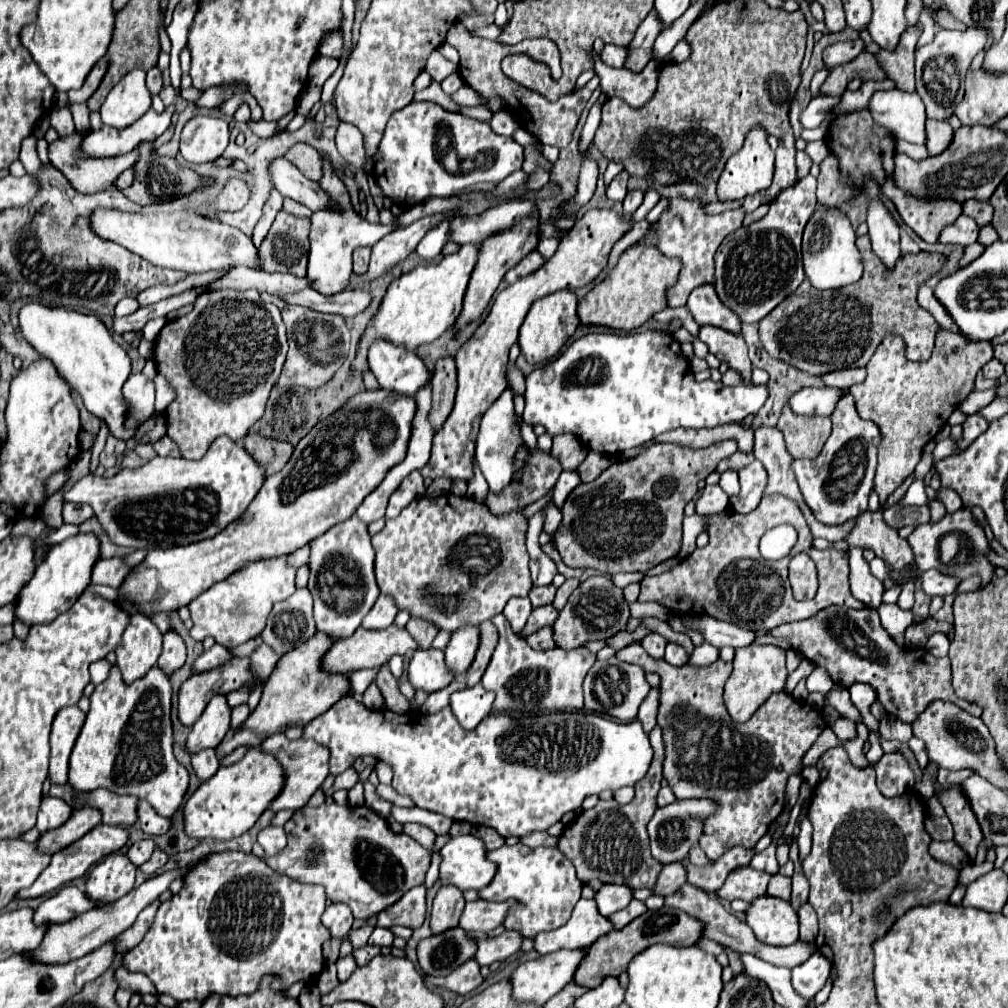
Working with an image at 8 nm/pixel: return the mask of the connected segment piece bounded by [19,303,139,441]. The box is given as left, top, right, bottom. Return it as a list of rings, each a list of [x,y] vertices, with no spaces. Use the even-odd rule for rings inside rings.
[[[29,303],[21,309],[19,323],[21,323],[21,335],[41,353],[41,357],[47,357],[55,363],[61,377],[67,379],[67,383],[83,397],[87,411],[93,413],[95,417],[99,417],[109,427],[109,433],[113,437],[117,437],[121,441],[129,441],[137,435],[139,425],[137,427],[125,427],[127,399],[121,393],[121,387],[123,387],[123,383],[127,381],[127,377],[131,373],[131,359],[129,359],[127,351],[113,341],[111,333],[107,331],[107,327],[103,325],[103,321],[99,317],[83,315],[83,313],[77,313],[77,311],[67,311],[63,307],[53,309],[53,307],[43,307],[39,303]]]

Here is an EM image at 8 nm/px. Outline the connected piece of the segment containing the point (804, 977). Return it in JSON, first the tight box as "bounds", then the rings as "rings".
{"bounds":[793,951,831,1001],"rings":[[[817,951],[809,961],[793,969],[795,991],[807,1001],[811,1001],[817,995],[817,991],[821,991],[823,985],[827,983],[829,971],[831,971],[831,963]]]}

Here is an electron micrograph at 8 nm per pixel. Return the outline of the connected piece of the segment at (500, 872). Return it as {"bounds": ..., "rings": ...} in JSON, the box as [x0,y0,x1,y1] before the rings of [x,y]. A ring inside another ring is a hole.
{"bounds":[479,845,583,939],"rings":[[[503,845],[501,849],[487,853],[487,859],[497,865],[497,873],[493,881],[479,891],[479,899],[485,901],[515,899],[515,905],[507,911],[507,917],[503,919],[503,927],[507,931],[519,931],[523,937],[533,939],[537,933],[559,929],[563,927],[563,923],[569,921],[571,911],[581,897],[583,883],[577,879],[575,867],[563,853],[545,847],[523,851],[517,849],[517,845],[513,847]]]}

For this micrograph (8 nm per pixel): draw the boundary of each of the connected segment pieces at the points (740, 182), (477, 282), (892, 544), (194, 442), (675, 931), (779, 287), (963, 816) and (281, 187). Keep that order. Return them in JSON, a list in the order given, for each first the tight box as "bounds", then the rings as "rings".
[{"bounds":[717,127,775,201],"rings":[[[753,127],[745,139],[743,149],[727,159],[725,169],[717,183],[717,199],[719,201],[735,201],[735,199],[745,199],[747,195],[769,189],[771,179],[773,179],[773,161],[775,161],[775,153],[767,145],[767,133],[761,127]]]},{"bounds":[457,211,539,327],"rings":[[[535,211],[535,215],[531,215],[531,219],[523,219],[523,223],[517,223],[515,227],[511,227],[511,231],[503,231],[503,235],[491,235],[491,239],[485,239],[481,243],[481,253],[479,253],[479,261],[475,265],[475,271],[471,275],[471,281],[469,281],[469,287],[467,287],[467,293],[465,293],[465,301],[463,301],[463,311],[457,319],[457,327],[465,327],[469,321],[477,319],[487,303],[491,301],[493,293],[497,291],[503,275],[515,267],[523,257],[527,257],[531,251],[537,249],[537,243],[539,243],[539,211]]]},{"bounds":[847,509,915,585],"rings":[[[879,509],[877,513],[865,511],[863,515],[859,515],[857,527],[847,537],[847,543],[851,547],[871,549],[875,557],[883,559],[893,571],[893,583],[903,585],[911,575],[911,569],[915,567],[915,557],[907,539],[901,539],[895,529],[885,525],[881,513],[883,509]]]},{"bounds":[155,289,287,459],"rings":[[[257,289],[205,293],[195,301],[195,309],[189,315],[169,321],[157,337],[155,363],[157,371],[165,375],[177,391],[177,399],[167,407],[167,435],[177,443],[181,455],[185,459],[201,459],[209,445],[221,435],[227,435],[233,441],[243,439],[249,427],[265,413],[269,391],[281,375],[285,355],[287,335],[281,311],[277,305],[263,301]]]},{"bounds":[575,907,703,987],"rings":[[[661,907],[657,911],[647,911],[635,921],[631,921],[627,927],[619,931],[609,931],[603,935],[591,949],[587,949],[587,957],[581,961],[575,973],[575,983],[581,983],[583,987],[599,987],[605,977],[619,977],[623,971],[627,971],[629,961],[641,953],[643,949],[657,945],[657,943],[671,943],[675,947],[691,947],[703,937],[703,923],[699,919],[671,907]]]},{"bounds":[715,175,815,323],"rings":[[[807,175],[793,187],[781,191],[769,213],[735,233],[727,235],[715,255],[715,291],[719,299],[739,315],[743,323],[757,323],[787,299],[805,279],[801,259],[801,235],[815,211],[815,179]]]},{"bounds":[935,783,983,861],"rings":[[[935,783],[935,789],[941,793],[941,797],[939,797],[941,805],[945,807],[945,813],[953,823],[953,829],[955,829],[953,841],[969,855],[971,861],[975,861],[975,853],[983,839],[983,833],[979,829],[979,823],[975,821],[971,807],[967,805],[967,799],[957,789],[943,791],[939,783]]]},{"bounds":[271,157,329,211],"rings":[[[283,157],[271,163],[271,177],[275,189],[283,197],[291,197],[293,201],[309,207],[311,211],[319,211],[319,207],[325,207],[325,203],[329,201],[323,187],[309,181],[297,167],[291,167],[291,163]]]}]

